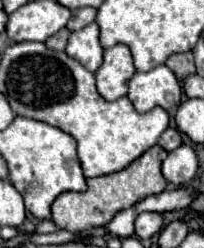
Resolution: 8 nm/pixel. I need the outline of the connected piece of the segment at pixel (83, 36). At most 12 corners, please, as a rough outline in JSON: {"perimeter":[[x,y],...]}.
{"perimeter":[[97,23],[73,31],[65,53],[91,73],[103,63]]}

